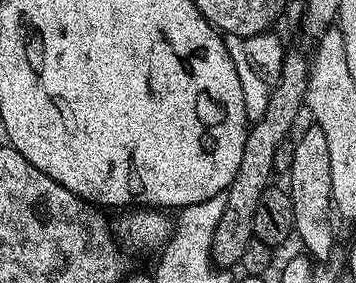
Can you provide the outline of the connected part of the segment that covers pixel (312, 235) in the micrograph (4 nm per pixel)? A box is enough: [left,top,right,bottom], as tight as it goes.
[285,123,333,262]

